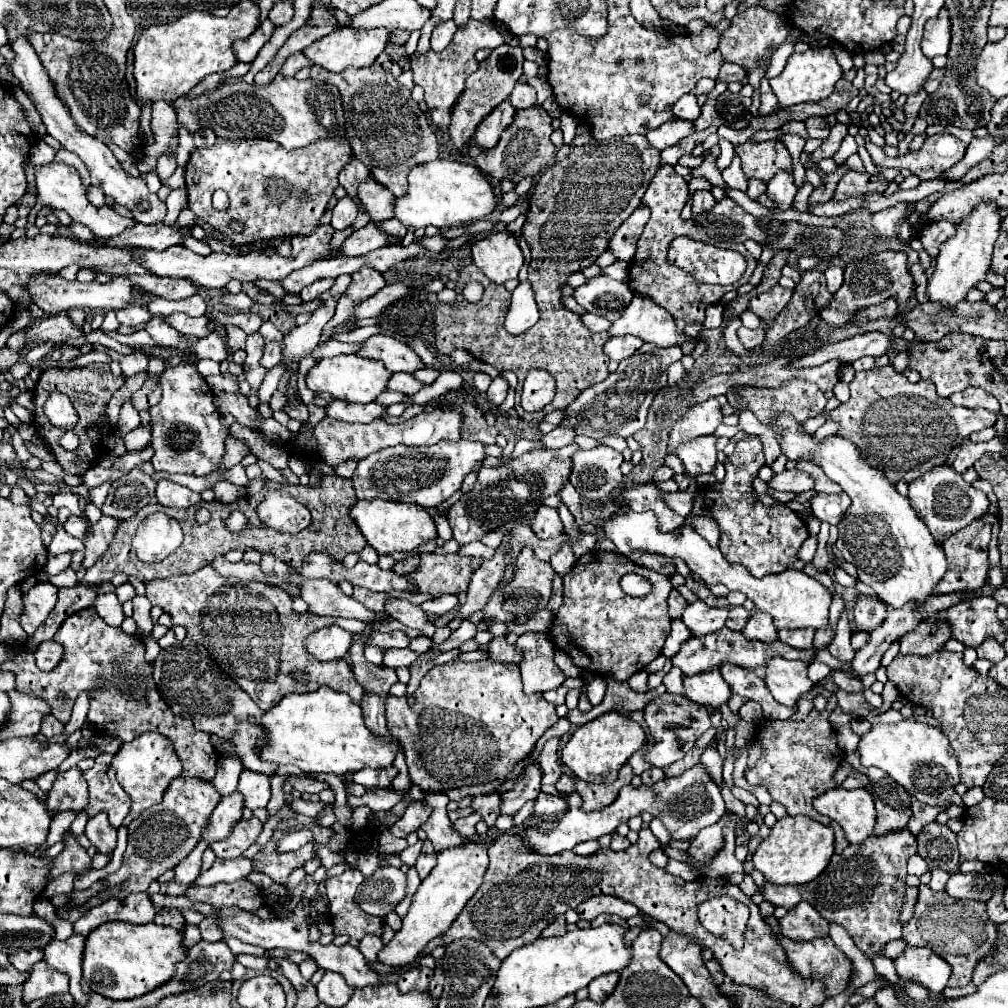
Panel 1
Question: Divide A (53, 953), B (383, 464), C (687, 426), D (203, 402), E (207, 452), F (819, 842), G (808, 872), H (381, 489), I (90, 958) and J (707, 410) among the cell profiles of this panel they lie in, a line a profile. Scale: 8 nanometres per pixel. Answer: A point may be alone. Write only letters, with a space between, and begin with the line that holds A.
A
B H
C J
D E
F G
I

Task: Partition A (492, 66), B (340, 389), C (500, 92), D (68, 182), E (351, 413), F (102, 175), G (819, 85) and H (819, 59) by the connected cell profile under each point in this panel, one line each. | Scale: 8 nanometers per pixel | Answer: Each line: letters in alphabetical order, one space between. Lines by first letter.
A C
B
D
E
F
G H

